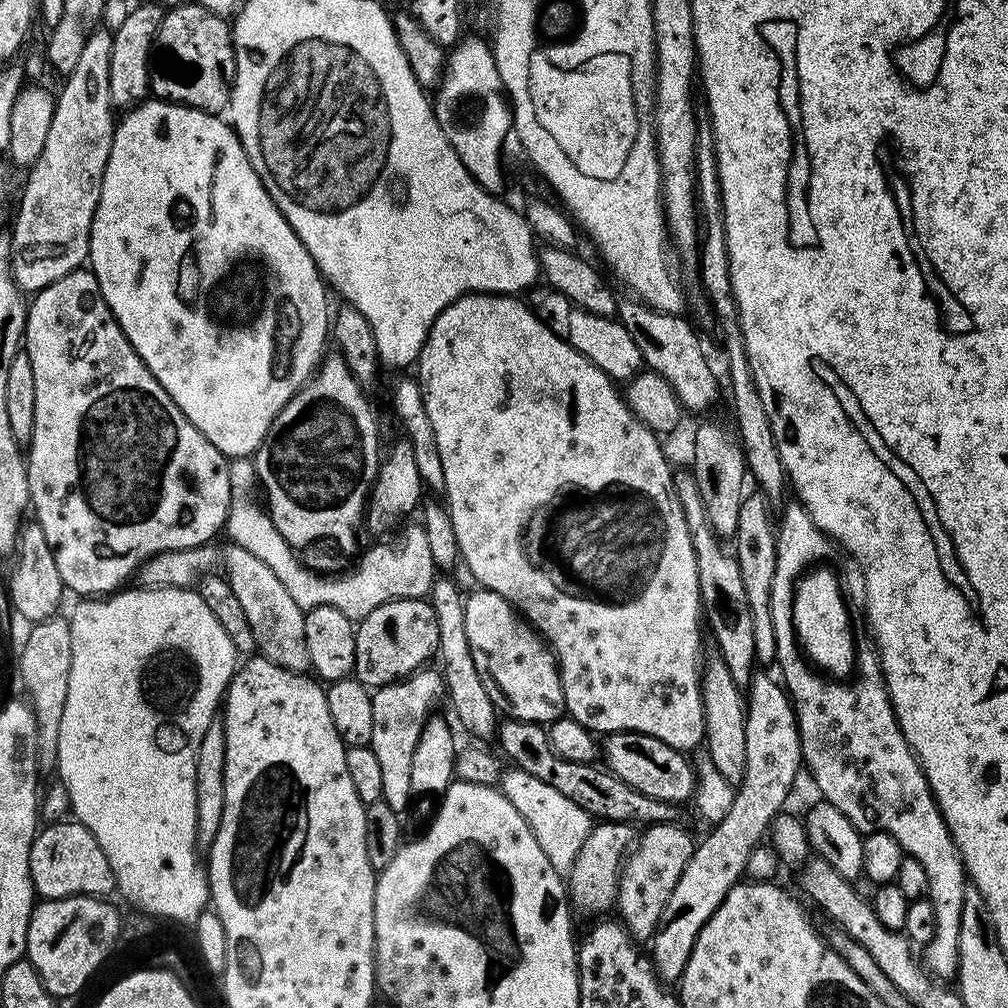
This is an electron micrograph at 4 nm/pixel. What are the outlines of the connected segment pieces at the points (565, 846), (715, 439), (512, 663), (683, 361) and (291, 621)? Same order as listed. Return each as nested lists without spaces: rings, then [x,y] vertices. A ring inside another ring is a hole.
[[[513,767],[512,772],[505,771],[502,776],[502,791],[506,799],[522,814],[526,826],[538,838],[538,846],[542,846],[542,854],[550,858],[550,866],[561,874],[567,874],[578,858],[578,850],[582,850],[582,842],[590,834],[594,823],[582,806],[577,806],[566,794],[554,790],[554,786],[546,786],[542,778],[534,778],[534,774],[526,774],[521,768]]]
[[[700,424],[696,433],[692,436],[692,465],[690,465],[692,477],[698,482],[698,492],[702,494],[702,502],[706,506],[708,524],[721,538],[735,537],[738,530],[739,507],[746,495],[744,478],[746,479],[746,465],[744,452],[739,439],[730,431],[727,432],[720,424]]]
[[[477,587],[475,591],[469,591],[464,602],[466,638],[470,638],[470,654],[474,654],[478,678],[482,678],[482,686],[486,686],[497,713],[543,725],[563,717],[566,709],[560,665],[552,649],[506,598],[488,588]]]
[[[621,299],[618,304],[618,319],[626,326],[630,338],[638,342],[645,365],[658,373],[674,390],[685,409],[692,412],[704,412],[720,396],[720,384],[716,381],[716,372],[700,345],[700,336],[695,332],[691,319],[684,320],[683,315],[675,316],[669,312],[659,312],[639,299]]]
[[[233,544],[227,547],[225,554],[222,554],[222,566],[224,564],[226,568],[224,576],[248,619],[257,651],[266,659],[291,672],[309,671],[311,664],[306,648],[305,612],[294,603],[270,566],[244,548]]]

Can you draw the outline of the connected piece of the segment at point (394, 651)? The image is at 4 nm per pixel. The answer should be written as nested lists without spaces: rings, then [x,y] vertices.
[[[427,599],[390,600],[355,625],[354,646],[355,679],[370,690],[395,684],[405,676],[419,672],[437,655],[438,618]]]

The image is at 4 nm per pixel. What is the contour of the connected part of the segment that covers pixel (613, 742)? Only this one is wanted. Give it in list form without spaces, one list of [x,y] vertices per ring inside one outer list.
[[[610,732],[607,733],[606,739],[608,740],[605,744],[602,744],[602,760],[604,756],[603,763],[606,765],[607,771],[614,773],[618,778],[622,778],[622,782],[626,782],[630,786],[634,786],[634,790],[642,790],[642,794],[650,794],[650,798],[658,798],[662,802],[667,804],[675,804],[677,806],[683,805],[683,800],[691,801],[693,799],[694,793],[696,791],[696,769],[694,767],[693,761],[691,759],[687,760],[685,753],[679,748],[672,748],[666,742],[662,742],[658,738],[653,736],[647,736],[641,732]]]

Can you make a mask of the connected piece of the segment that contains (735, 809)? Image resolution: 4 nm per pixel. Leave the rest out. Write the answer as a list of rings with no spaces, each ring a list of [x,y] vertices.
[[[757,671],[751,684],[746,688],[746,774],[736,788],[736,797],[726,810],[726,818],[722,818],[711,829],[712,833],[704,841],[697,843],[692,856],[686,862],[670,898],[660,915],[660,924],[650,937],[650,955],[652,965],[665,982],[679,981],[680,975],[686,970],[686,962],[690,962],[690,954],[694,950],[694,942],[698,942],[698,934],[702,934],[702,926],[710,922],[710,918],[722,906],[726,894],[735,884],[741,883],[750,854],[762,844],[766,833],[773,827],[774,819],[782,811],[794,777],[802,769],[800,755],[800,729],[796,726],[796,710],[781,681],[775,675]]]

